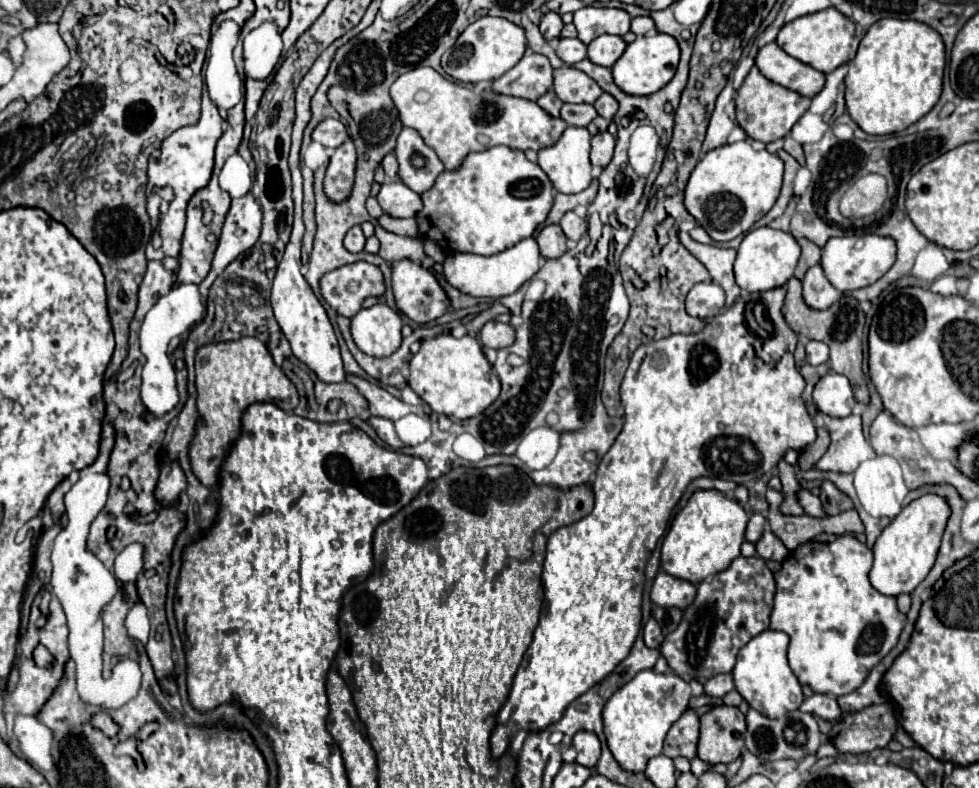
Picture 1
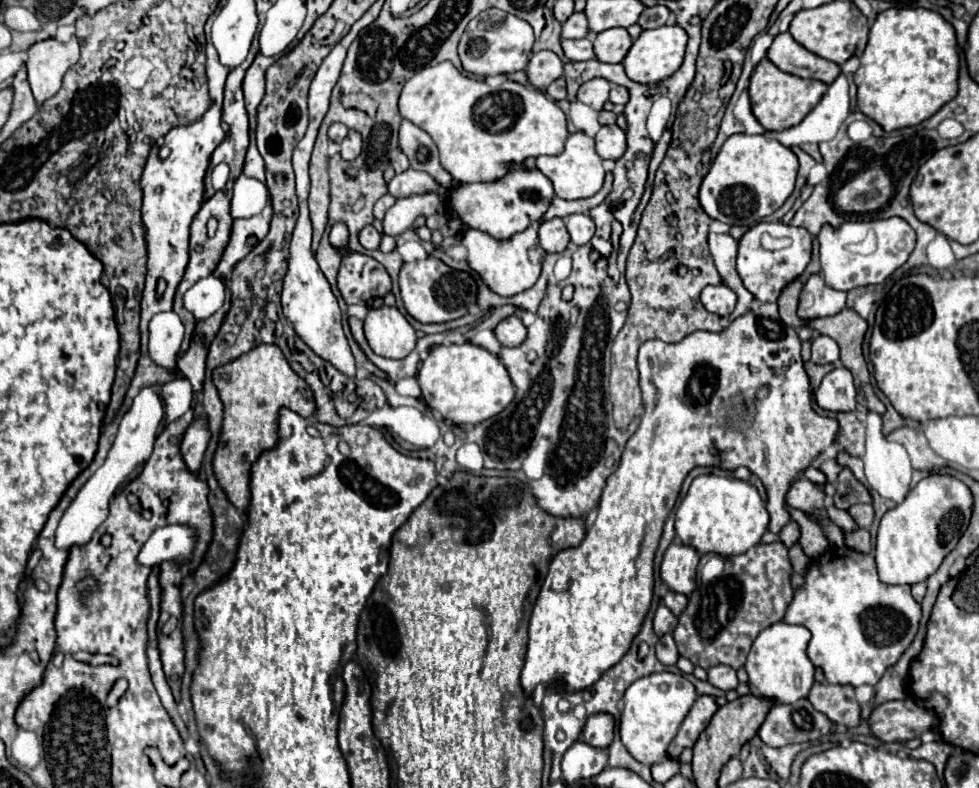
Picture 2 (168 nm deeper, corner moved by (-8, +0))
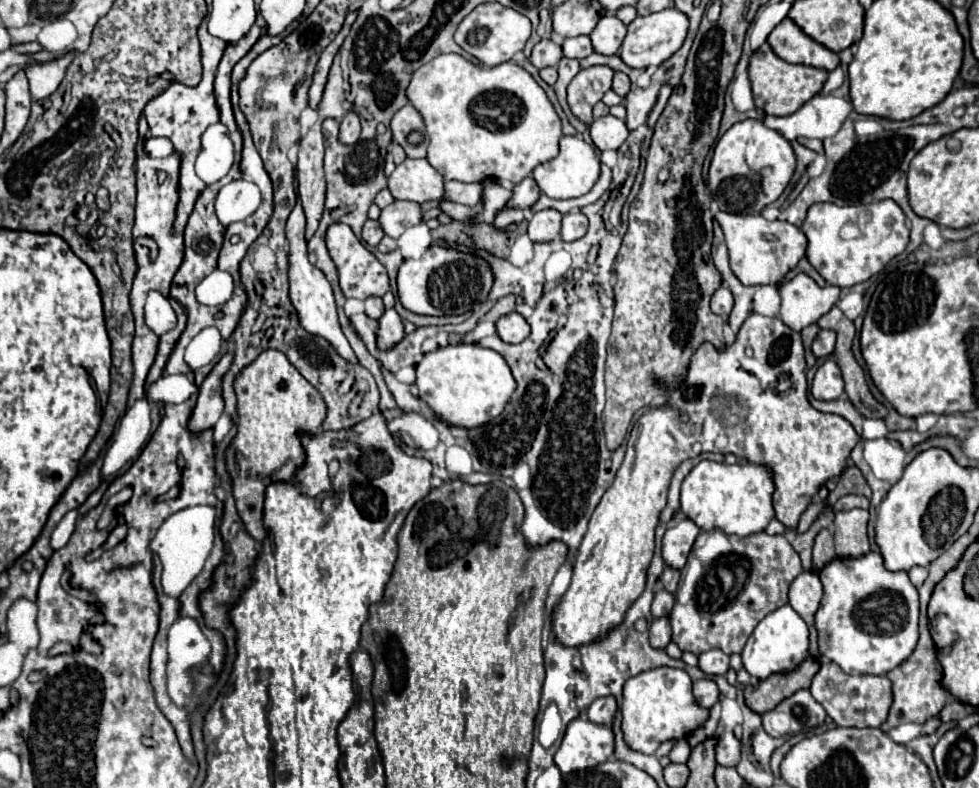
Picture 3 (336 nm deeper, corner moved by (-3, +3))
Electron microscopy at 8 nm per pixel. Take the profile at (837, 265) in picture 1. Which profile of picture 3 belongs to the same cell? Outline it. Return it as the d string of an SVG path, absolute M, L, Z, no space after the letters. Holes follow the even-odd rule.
M890 199L870 205L812 205L800 227L808 237L808 261L830 285L852 287L864 283L880 273L888 261L904 253L910 235L904 219L902 209Z

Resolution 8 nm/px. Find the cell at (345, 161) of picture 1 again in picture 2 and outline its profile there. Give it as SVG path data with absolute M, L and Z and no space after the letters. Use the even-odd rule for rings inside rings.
M349 130L347 138L341 142L341 156L345 160L353 160L361 154L361 136L355 130Z

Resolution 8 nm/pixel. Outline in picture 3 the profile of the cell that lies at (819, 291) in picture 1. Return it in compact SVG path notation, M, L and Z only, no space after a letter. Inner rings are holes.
M798 273L792 281L784 281L778 291L782 297L780 319L794 331L802 331L804 327L816 323L840 297L838 287L820 287L806 273Z

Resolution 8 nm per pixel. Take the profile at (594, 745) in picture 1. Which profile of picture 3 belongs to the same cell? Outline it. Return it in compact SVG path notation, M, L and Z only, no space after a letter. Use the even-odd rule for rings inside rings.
M600 697L598 701L594 701L594 703L586 709L586 717L588 717L592 723L598 723L598 725L610 725L616 709L618 709L618 707L616 707L616 699L614 699L614 697Z

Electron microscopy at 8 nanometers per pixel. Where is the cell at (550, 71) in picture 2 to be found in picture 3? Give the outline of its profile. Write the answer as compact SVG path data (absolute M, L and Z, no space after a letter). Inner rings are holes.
M542 39L532 49L532 55L530 55L530 63L536 69L544 69L544 67L550 67L550 65L558 65L560 59L562 59L560 45L556 45L554 41L548 41L548 39Z

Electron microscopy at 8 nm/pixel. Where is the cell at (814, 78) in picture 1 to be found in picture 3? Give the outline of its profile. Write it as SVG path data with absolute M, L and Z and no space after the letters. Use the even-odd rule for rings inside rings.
M788 17L780 25L776 25L776 29L770 33L768 45L780 59L788 63L810 65L810 67L818 67L826 71L834 71L840 63L834 51L828 51L826 47L812 41Z

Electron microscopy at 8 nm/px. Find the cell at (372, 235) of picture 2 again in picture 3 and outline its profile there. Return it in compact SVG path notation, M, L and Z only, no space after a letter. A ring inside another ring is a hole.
M368 219L368 221L364 223L364 229L362 229L362 239L364 239L370 247L376 247L382 237L384 237L384 231L382 231L380 223Z

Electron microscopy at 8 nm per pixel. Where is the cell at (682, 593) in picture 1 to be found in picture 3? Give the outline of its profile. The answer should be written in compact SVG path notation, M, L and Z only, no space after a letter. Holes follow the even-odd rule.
M682 519L676 527L666 529L664 541L662 541L662 559L672 569L682 569L686 565L686 559L694 547L696 537L700 535L700 529L690 519Z

